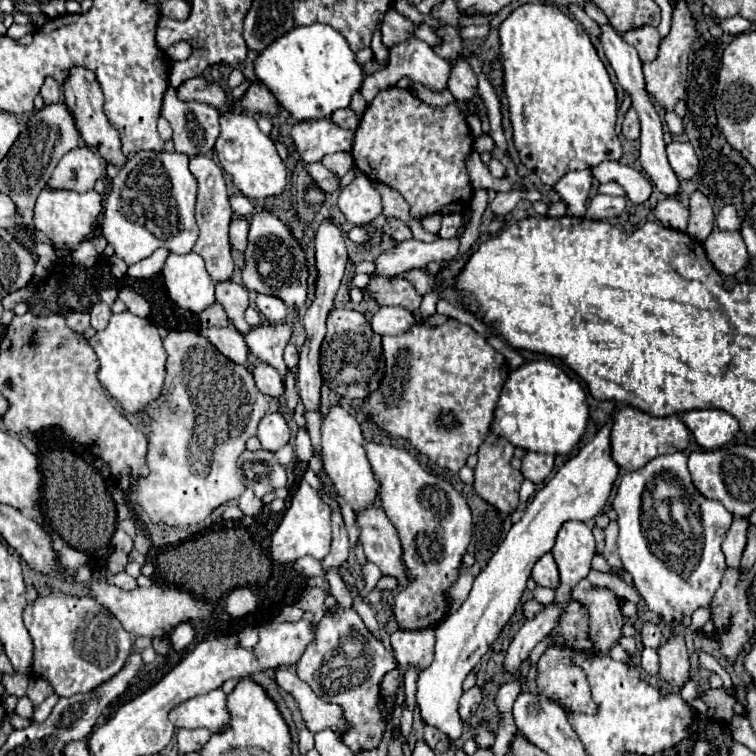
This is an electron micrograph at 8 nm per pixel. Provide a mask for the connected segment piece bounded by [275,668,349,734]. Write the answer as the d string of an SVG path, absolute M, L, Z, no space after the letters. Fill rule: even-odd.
M277 668L275 678L277 678L279 686L297 700L303 720L313 734L321 732L325 728L331 728L337 734L349 730L349 724L347 724L339 704L331 704L331 702L315 696L315 692L309 688L309 684L303 684L303 680L297 678L293 668Z

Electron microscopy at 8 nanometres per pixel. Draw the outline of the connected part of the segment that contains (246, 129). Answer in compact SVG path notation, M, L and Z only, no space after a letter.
M225 112L221 114L219 124L221 134L215 142L215 152L219 154L219 164L223 170L233 178L235 188L239 188L247 198L267 198L281 194L287 184L285 164L279 158L273 140L259 130L255 118L247 114Z

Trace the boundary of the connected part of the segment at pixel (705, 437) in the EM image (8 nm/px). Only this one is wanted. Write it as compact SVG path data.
M689 410L683 414L683 422L705 450L727 444L739 430L737 420L725 410Z

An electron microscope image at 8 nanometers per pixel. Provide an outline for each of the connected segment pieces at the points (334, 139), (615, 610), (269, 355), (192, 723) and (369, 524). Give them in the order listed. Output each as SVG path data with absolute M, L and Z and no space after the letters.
M323 118L297 122L291 128L291 138L301 160L305 164L313 164L327 154L335 154L341 150L347 152L347 140L353 140L353 132L339 128L331 122L331 118Z
M581 580L571 590L571 596L587 606L595 652L599 656L607 656L609 650L619 644L621 628L625 624L615 592L609 588L593 586L589 580Z
M265 324L265 326L257 326L251 332L243 334L245 344L249 348L249 352L265 362L275 366L283 378L285 378L285 362L283 362L283 348L287 346L289 338L291 338L291 328L287 324Z
M217 688L195 696L171 710L169 720L175 728L207 728L211 732L225 732L229 728L227 694Z
M371 506L357 514L357 526L361 528L361 542L367 560L375 562L385 576L405 578L407 568L403 564L403 548L399 534L381 506Z

